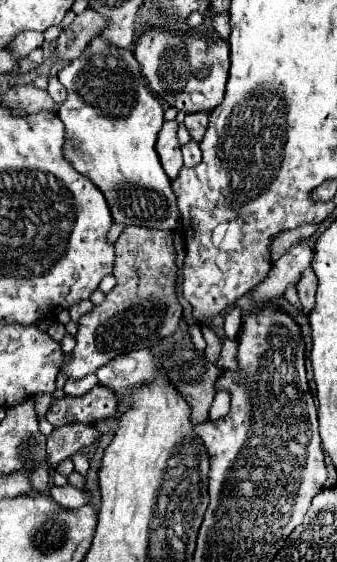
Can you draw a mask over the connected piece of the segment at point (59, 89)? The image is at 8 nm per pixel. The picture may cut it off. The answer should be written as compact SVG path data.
M49 78L47 92L51 94L51 98L53 98L57 104L61 104L61 102L65 100L65 88L63 88L63 84L59 84L57 78Z

